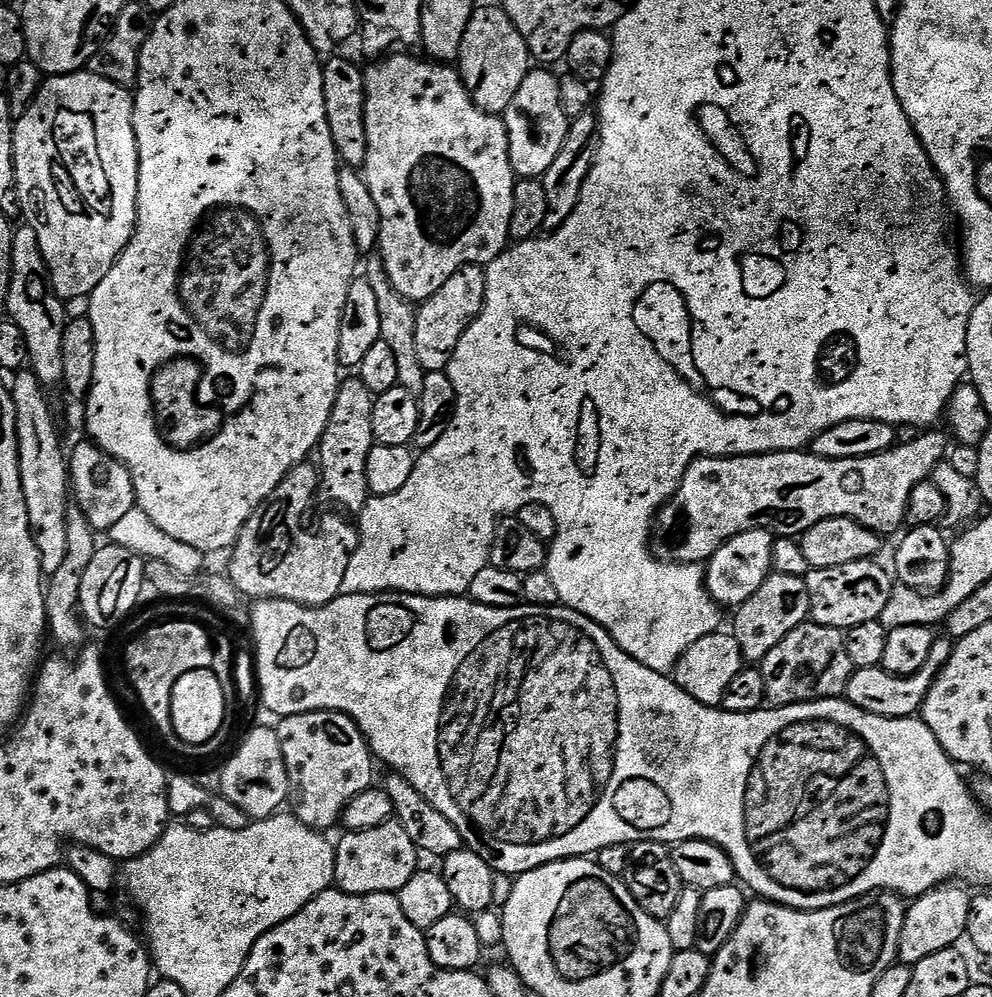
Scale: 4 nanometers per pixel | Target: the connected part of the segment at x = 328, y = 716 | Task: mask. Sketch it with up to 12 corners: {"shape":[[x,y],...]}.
{"shape":[[345,712],[275,725],[290,808],[324,834],[373,787]]}

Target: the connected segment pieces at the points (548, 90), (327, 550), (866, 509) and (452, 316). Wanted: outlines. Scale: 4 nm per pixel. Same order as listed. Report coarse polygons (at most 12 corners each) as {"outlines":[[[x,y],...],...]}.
{"outlines":[[[561,77],[522,78],[502,114],[512,168],[542,178],[568,137]],[[299,464],[248,519],[226,569],[241,597],[321,608],[342,593],[360,529],[307,512]],[[928,430],[866,458],[702,456],[652,555],[699,564],[826,518],[887,534],[949,455]],[[468,264],[419,305],[418,362],[442,372],[480,317],[486,271]]]}

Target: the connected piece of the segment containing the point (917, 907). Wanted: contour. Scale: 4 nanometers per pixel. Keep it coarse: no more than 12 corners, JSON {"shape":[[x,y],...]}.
{"shape":[[941,884],[907,905],[899,963],[965,939],[972,896]]}

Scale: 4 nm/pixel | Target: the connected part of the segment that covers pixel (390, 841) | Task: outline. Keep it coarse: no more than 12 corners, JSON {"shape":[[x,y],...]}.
{"shape":[[395,819],[335,841],[335,887],[398,894],[418,850]]}

